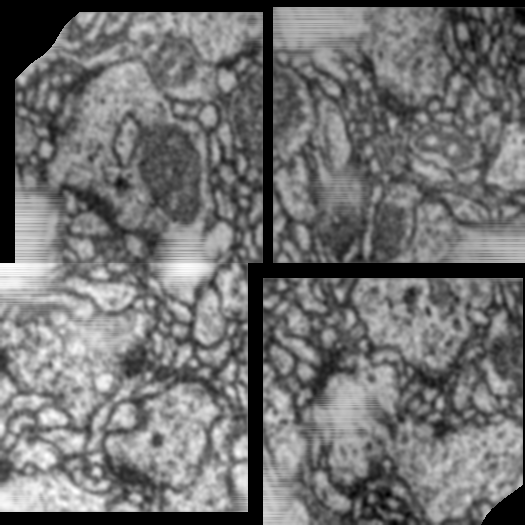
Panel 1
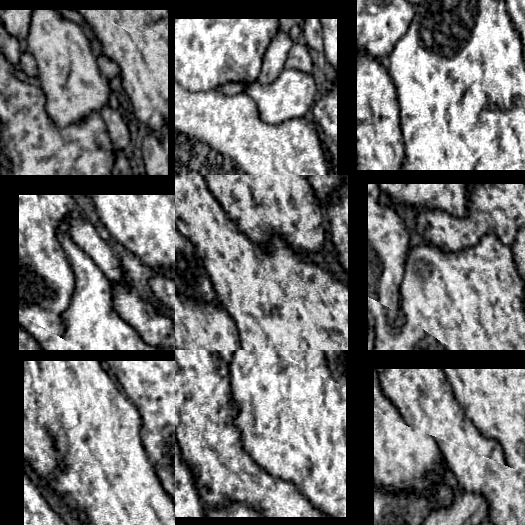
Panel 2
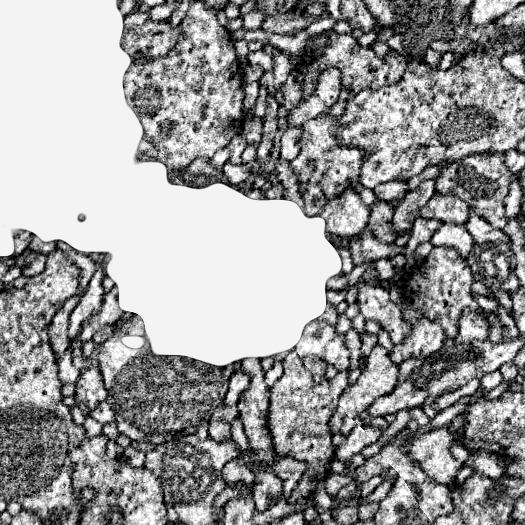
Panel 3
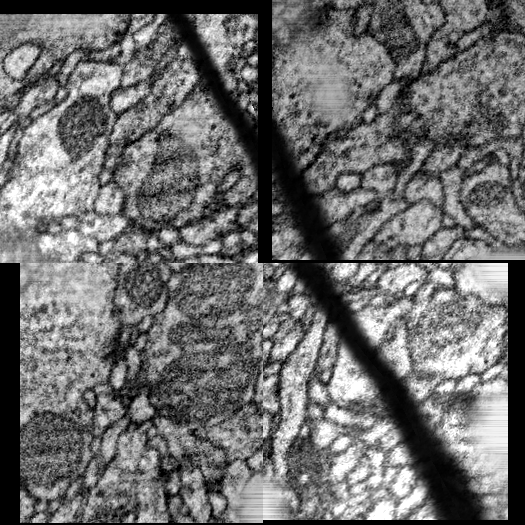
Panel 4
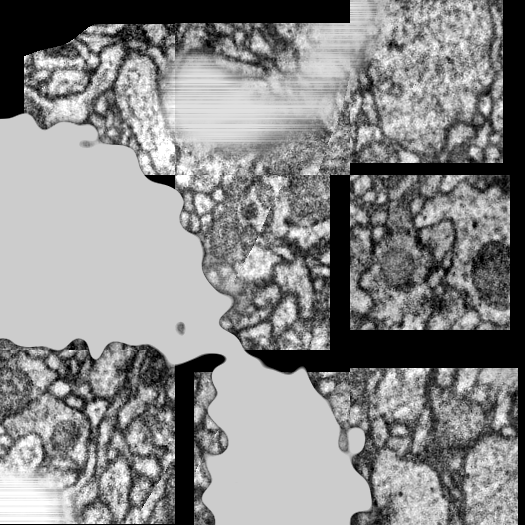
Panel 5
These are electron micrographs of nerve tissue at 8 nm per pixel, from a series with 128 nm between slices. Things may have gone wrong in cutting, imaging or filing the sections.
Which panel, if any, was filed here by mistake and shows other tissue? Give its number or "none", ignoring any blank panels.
2

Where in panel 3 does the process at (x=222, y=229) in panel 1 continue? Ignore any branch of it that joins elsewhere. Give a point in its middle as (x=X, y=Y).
(x=312, y=339)

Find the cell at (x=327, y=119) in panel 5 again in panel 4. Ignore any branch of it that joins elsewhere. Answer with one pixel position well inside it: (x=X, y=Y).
(x=141, y=410)

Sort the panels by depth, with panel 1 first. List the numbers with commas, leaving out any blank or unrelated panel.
1, 3, 4, 5

